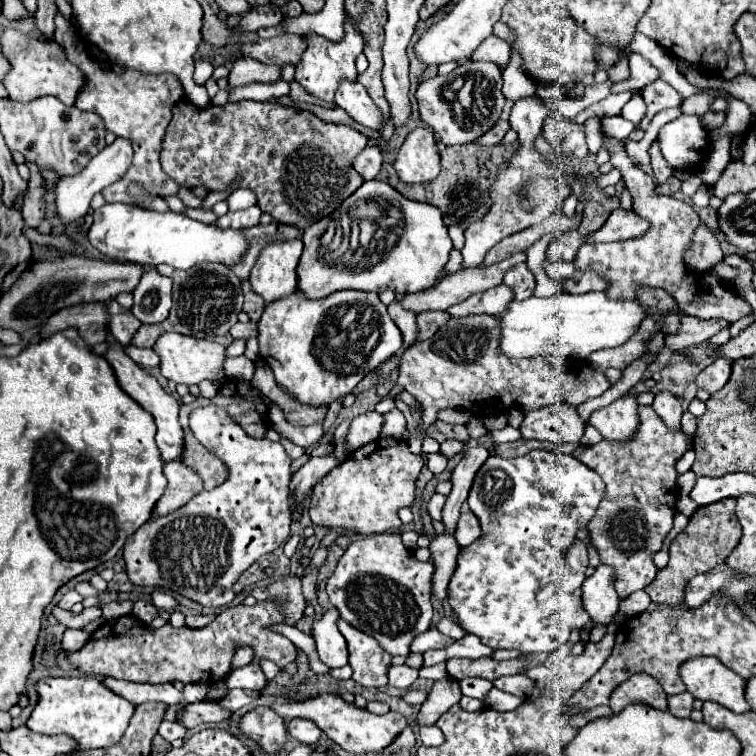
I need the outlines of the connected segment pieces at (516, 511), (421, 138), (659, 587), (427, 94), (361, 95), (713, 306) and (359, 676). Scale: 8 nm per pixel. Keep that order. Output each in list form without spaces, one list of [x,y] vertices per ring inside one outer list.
[[[533,450],[525,456],[517,456],[517,458],[501,458],[501,456],[489,456],[483,464],[483,468],[477,472],[475,476],[475,482],[471,486],[471,492],[469,492],[469,506],[473,510],[473,514],[479,518],[481,522],[481,528],[483,528],[483,536],[479,540],[475,540],[475,544],[467,546],[467,548],[461,548],[461,554],[457,558],[457,568],[455,568],[455,574],[449,582],[449,602],[455,610],[455,616],[459,620],[459,624],[469,632],[469,634],[475,634],[481,638],[481,642],[485,646],[491,646],[491,648],[515,648],[519,650],[521,654],[549,654],[553,650],[557,650],[561,644],[565,644],[569,640],[569,632],[571,632],[571,624],[573,624],[573,618],[575,618],[575,606],[569,602],[569,598],[559,598],[563,596],[561,592],[543,592],[543,574],[555,574],[559,572],[559,566],[561,566],[561,554],[567,552],[567,548],[575,542],[575,532],[579,528],[585,528],[589,524],[589,520],[593,518],[593,512],[597,510],[601,498],[605,496],[605,484],[601,480],[601,476],[597,476],[597,472],[593,472],[591,468],[587,468],[585,464],[577,462],[573,456],[559,456],[559,454],[553,454],[553,452],[547,452],[547,450]]]
[[[429,128],[413,130],[401,146],[393,166],[399,180],[405,184],[423,184],[433,180],[441,170],[433,132]]]
[[[721,500],[713,506],[699,508],[689,518],[689,526],[671,542],[669,564],[657,572],[657,578],[645,588],[645,592],[655,604],[679,606],[683,602],[683,588],[687,580],[721,564],[737,546],[737,540],[741,540],[741,524],[735,516],[735,500]]]
[[[465,62],[447,76],[435,76],[419,84],[415,94],[419,104],[419,116],[445,146],[469,144],[483,136],[499,120],[505,104],[501,84],[501,70],[495,64]]]
[[[341,82],[337,96],[337,106],[341,106],[357,124],[369,128],[369,130],[381,130],[383,128],[383,114],[375,106],[375,102],[369,98],[367,90],[359,82]]]
[[[603,126],[599,128],[599,132],[603,136],[603,146],[611,154],[609,162],[613,164],[613,168],[617,168],[621,172],[621,178],[633,196],[633,210],[639,216],[647,218],[651,222],[651,228],[643,236],[633,238],[633,240],[581,246],[573,260],[575,268],[581,272],[593,270],[597,274],[601,272],[601,276],[607,276],[609,278],[607,296],[613,300],[635,300],[635,292],[639,286],[651,286],[651,288],[667,290],[677,300],[681,312],[685,312],[687,316],[697,316],[701,320],[725,318],[729,322],[737,322],[743,316],[751,314],[753,310],[751,310],[749,302],[745,302],[743,298],[739,298],[737,294],[727,290],[721,278],[717,278],[713,274],[701,274],[701,280],[699,280],[697,274],[691,274],[687,270],[687,266],[683,262],[683,252],[689,246],[695,228],[699,226],[699,216],[693,210],[693,206],[689,206],[677,198],[671,198],[671,196],[657,196],[653,178],[649,174],[645,174],[641,170],[641,166],[629,158],[627,150],[625,150],[625,142],[611,138],[603,130]]]
[[[339,620],[339,630],[345,636],[349,648],[349,666],[353,668],[351,678],[361,686],[387,686],[387,670],[391,666],[391,656],[383,652],[375,638],[363,634],[345,620]]]

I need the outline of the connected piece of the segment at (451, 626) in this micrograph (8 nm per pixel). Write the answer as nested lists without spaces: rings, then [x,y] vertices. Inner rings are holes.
[[[443,616],[437,624],[435,624],[435,628],[441,632],[441,634],[445,634],[445,636],[449,636],[449,638],[453,638],[453,640],[459,640],[459,638],[463,638],[467,632],[453,620],[453,618],[449,618],[449,616]]]

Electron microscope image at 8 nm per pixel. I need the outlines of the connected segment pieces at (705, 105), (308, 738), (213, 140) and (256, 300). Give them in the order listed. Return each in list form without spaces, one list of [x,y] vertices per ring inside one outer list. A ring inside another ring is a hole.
[[[709,88],[703,92],[685,98],[681,104],[681,112],[683,114],[691,114],[691,116],[701,116],[710,110],[711,102],[718,97],[715,89]]]
[[[295,718],[289,722],[287,726],[289,734],[299,740],[301,744],[317,744],[319,738],[321,738],[321,730],[317,728],[315,722],[309,722],[309,720],[303,720],[303,718]]]
[[[181,100],[175,104],[173,108],[173,120],[171,124],[167,126],[167,134],[165,134],[165,140],[163,140],[163,152],[161,152],[161,166],[165,170],[165,174],[169,174],[173,180],[177,180],[179,186],[183,188],[195,188],[195,186],[205,186],[209,190],[227,190],[231,186],[233,180],[241,180],[241,186],[243,188],[249,188],[257,194],[257,206],[271,214],[277,222],[281,224],[289,224],[289,226],[297,226],[297,228],[307,228],[311,224],[315,224],[317,220],[329,216],[333,210],[337,210],[341,206],[341,202],[345,198],[349,198],[361,184],[363,184],[363,178],[355,172],[355,168],[351,166],[351,160],[367,146],[367,136],[363,136],[361,132],[357,132],[355,128],[351,126],[345,126],[345,124],[333,124],[333,122],[325,122],[321,118],[317,118],[315,114],[307,112],[307,110],[297,110],[297,108],[285,108],[273,100],[263,100],[263,102],[237,102],[237,104],[225,104],[223,108],[219,106],[213,106],[209,104],[207,108],[197,108],[195,104],[189,104],[189,100]]]
[[[243,280],[241,288],[243,288],[243,296],[245,296],[243,310],[249,314],[249,318],[251,318],[253,322],[259,322],[261,312],[263,312],[263,308],[265,308],[265,302],[261,300],[261,296],[259,296],[257,292],[253,292],[253,288],[251,288],[249,280]]]

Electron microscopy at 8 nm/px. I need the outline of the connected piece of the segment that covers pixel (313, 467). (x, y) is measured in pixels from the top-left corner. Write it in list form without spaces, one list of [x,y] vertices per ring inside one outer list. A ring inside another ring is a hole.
[[[333,448],[333,452],[329,452],[329,454],[323,456],[323,458],[309,458],[309,462],[297,470],[297,474],[295,474],[293,480],[291,480],[291,490],[295,492],[295,502],[297,502],[297,510],[295,510],[293,518],[297,518],[299,512],[301,512],[301,500],[303,500],[303,496],[305,496],[305,492],[311,492],[313,486],[315,486],[325,474],[329,474],[339,462],[341,462],[341,460],[335,456],[335,448]]]

